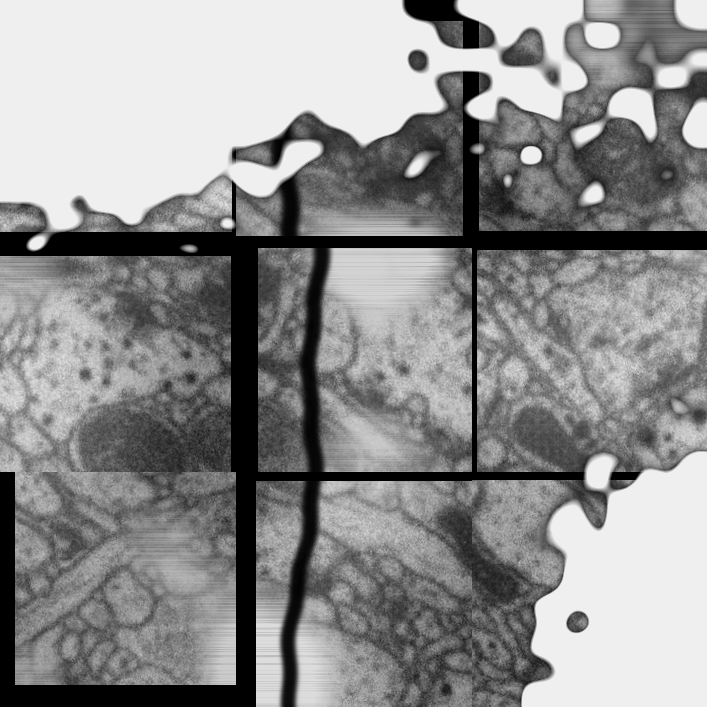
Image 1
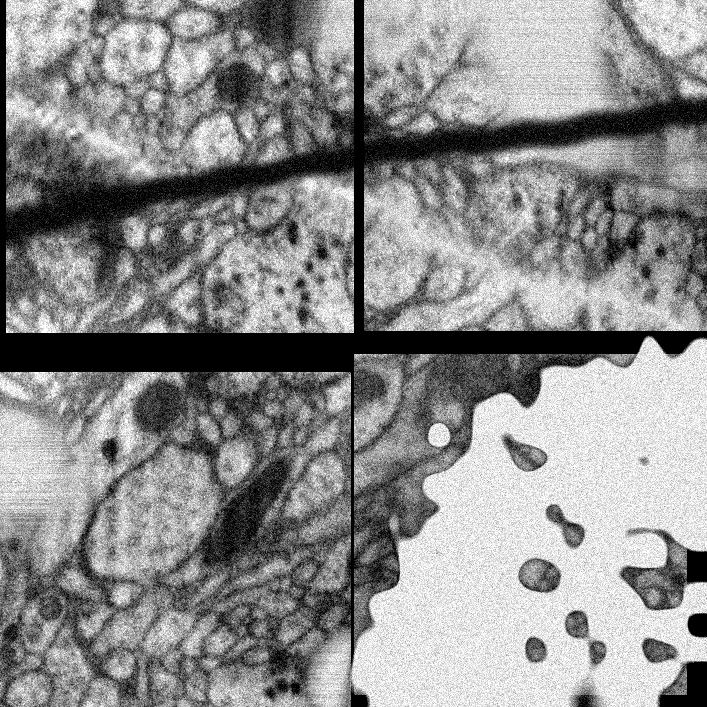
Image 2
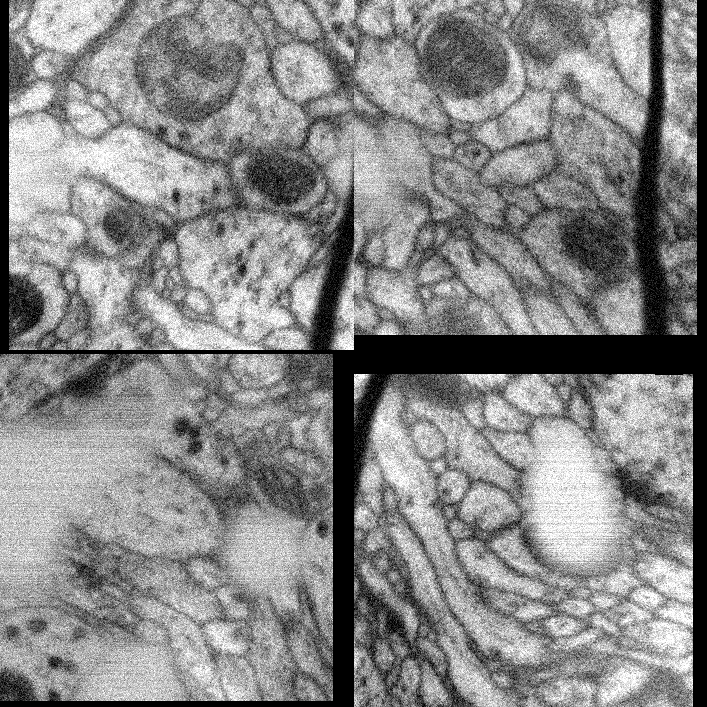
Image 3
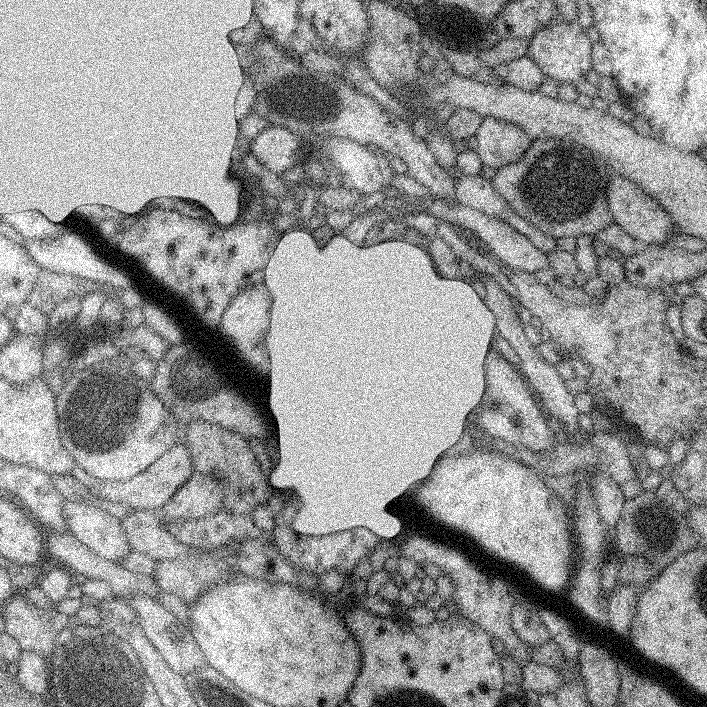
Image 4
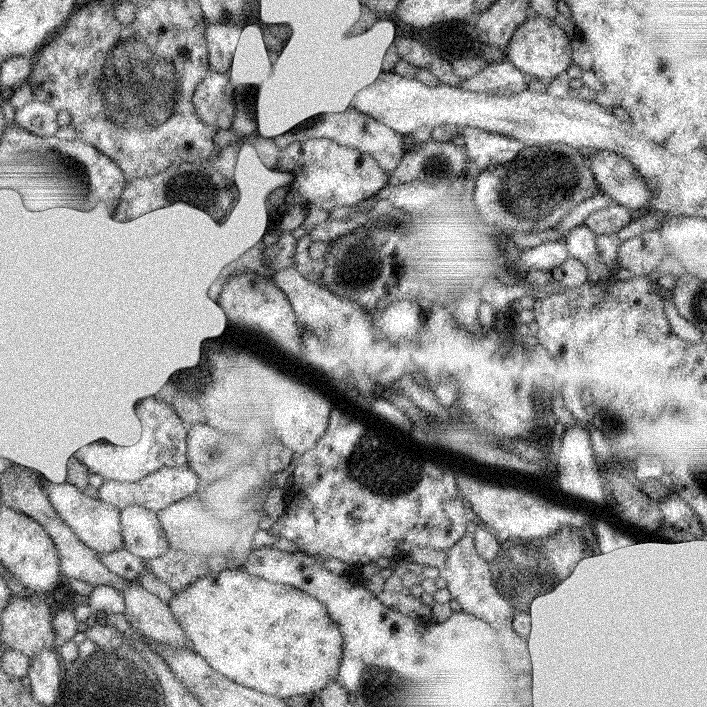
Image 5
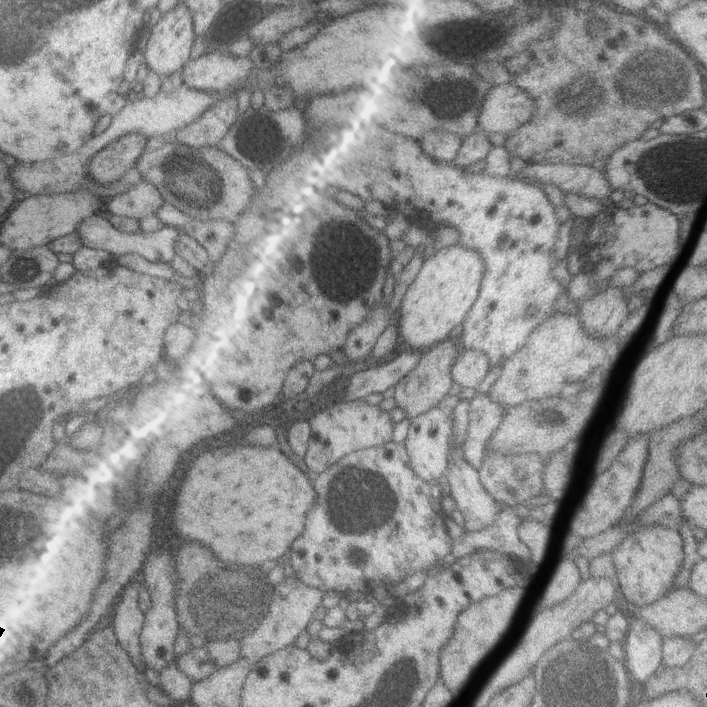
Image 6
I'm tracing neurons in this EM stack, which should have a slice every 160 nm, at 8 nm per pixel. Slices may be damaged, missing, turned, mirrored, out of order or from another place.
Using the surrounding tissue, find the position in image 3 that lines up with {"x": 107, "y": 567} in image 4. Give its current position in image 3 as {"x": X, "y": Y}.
{"x": 460, "y": 212}

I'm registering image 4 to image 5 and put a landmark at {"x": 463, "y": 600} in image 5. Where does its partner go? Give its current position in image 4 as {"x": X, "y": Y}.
{"x": 460, "y": 606}

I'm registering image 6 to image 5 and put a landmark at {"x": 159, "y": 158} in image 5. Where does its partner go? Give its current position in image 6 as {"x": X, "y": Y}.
{"x": 551, "y": 151}

